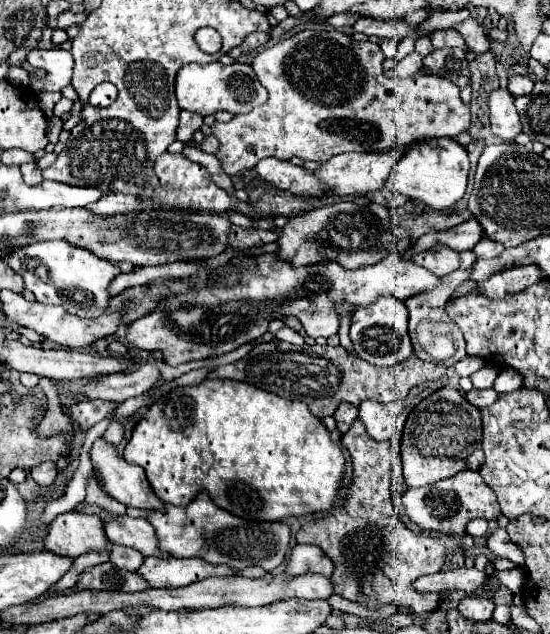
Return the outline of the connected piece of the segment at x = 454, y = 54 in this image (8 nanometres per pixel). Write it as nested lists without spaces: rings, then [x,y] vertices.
[[[436,49],[432,51],[428,57],[424,57],[424,67],[442,79],[452,81],[454,85],[458,85],[460,89],[470,87],[470,69],[468,69],[468,59],[466,59],[468,51],[466,49]]]

